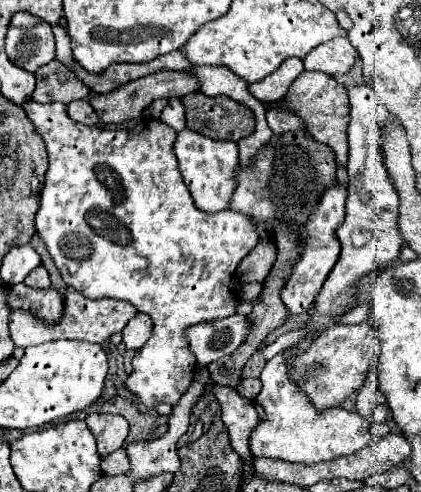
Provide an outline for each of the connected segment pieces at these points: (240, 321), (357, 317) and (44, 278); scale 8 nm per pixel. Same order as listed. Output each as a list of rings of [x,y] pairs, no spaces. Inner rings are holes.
[[[230,315],[188,327],[186,339],[198,365],[206,367],[236,351],[242,343],[242,333],[246,333],[246,315]]]
[[[364,302],[363,304],[350,310],[348,313],[344,314],[340,319],[338,319],[338,324],[358,324],[366,321],[370,314],[370,304],[369,302]]]
[[[44,265],[36,267],[24,281],[28,287],[36,287],[36,289],[48,289],[50,287],[50,275],[48,271],[44,269]]]

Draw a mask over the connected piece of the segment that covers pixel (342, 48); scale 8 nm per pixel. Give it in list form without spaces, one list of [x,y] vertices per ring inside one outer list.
[[[336,37],[308,53],[304,59],[304,70],[320,71],[330,76],[345,74],[354,65],[356,49],[350,45],[348,37]]]

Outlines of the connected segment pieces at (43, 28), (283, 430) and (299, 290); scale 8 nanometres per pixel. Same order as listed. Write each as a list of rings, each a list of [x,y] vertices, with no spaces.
[[[16,13],[6,33],[6,53],[16,67],[36,73],[56,57],[52,27],[30,13]]]
[[[284,353],[274,355],[264,365],[260,381],[262,391],[254,399],[260,423],[250,437],[250,449],[254,457],[314,463],[336,459],[340,455],[350,455],[354,451],[360,451],[368,441],[372,441],[370,423],[356,411],[346,411],[340,407],[318,411],[310,397],[290,379],[290,369],[288,361],[284,359]]]
[[[336,185],[334,189],[328,189],[322,195],[318,209],[310,215],[308,225],[298,229],[298,233],[302,235],[302,241],[306,245],[304,257],[300,257],[298,265],[294,267],[294,277],[290,277],[286,289],[282,289],[282,301],[288,307],[288,311],[294,315],[300,315],[310,309],[310,305],[314,303],[316,295],[320,293],[328,273],[332,271],[332,267],[336,265],[336,261],[340,257],[340,241],[336,237],[336,229],[344,221],[344,205],[346,205],[346,189],[340,185]]]

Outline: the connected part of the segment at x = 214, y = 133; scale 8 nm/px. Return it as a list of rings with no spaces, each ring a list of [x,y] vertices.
[[[202,93],[182,97],[186,109],[186,125],[206,137],[220,141],[240,141],[254,133],[254,113],[238,101],[218,95],[208,97]]]

